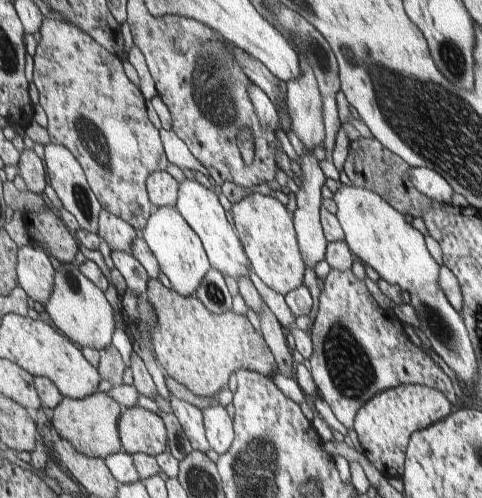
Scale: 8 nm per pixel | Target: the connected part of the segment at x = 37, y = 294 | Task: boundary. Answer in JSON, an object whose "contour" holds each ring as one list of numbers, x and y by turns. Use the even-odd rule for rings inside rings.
{"contour":[[32,243,19,248,19,286,42,306,49,302,55,290,55,266,38,245]]}

